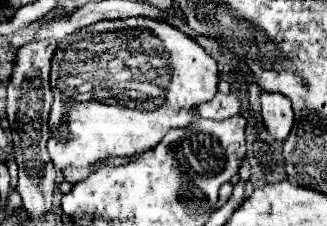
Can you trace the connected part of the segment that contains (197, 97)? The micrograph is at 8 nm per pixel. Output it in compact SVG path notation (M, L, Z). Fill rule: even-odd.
M151 18L121 20L121 30L139 30L139 58L123 52L119 60L115 58L109 64L99 64L99 72L93 70L95 64L51 66L51 90L55 96L51 106L51 124L61 124L67 116L67 134L55 134L47 142L47 150L57 170L63 170L65 166L89 166L97 160L105 160L111 156L135 156L147 152L155 148L155 144L159 144L167 130L187 126L195 118L193 108L211 100L217 94L217 62L189 36L163 20Z

